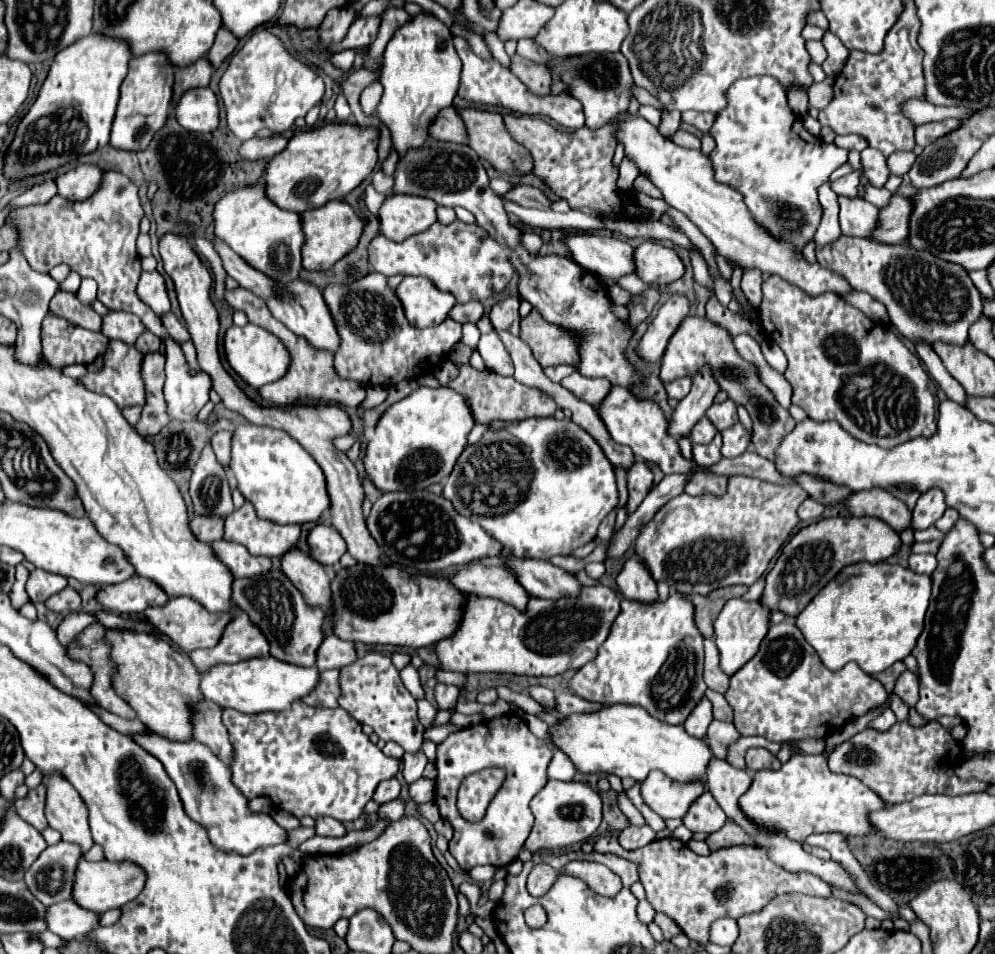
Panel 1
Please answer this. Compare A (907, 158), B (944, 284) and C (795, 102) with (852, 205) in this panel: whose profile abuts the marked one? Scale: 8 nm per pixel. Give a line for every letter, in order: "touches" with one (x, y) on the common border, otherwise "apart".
A: apart
B: touches (857, 236)
C: apart

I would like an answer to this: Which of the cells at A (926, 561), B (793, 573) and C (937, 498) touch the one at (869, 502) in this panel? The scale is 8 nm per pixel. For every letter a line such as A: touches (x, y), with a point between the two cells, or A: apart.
A: apart
B: touches (880, 519)
C: touches (910, 519)

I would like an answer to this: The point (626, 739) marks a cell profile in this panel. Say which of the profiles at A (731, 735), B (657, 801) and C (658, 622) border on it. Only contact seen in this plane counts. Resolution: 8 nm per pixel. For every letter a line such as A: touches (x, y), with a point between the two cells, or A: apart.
A: touches (709, 747)
B: touches (670, 777)
C: touches (645, 710)

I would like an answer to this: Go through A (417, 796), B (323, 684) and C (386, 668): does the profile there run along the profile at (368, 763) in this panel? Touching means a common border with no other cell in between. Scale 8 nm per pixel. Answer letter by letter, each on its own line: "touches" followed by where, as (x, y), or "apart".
A: apart
B: touches (318, 706)
C: touches (349, 715)

